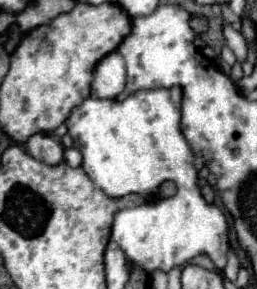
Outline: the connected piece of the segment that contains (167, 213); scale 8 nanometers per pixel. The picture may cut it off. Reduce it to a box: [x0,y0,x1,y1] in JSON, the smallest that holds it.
[66,87,228,273]

